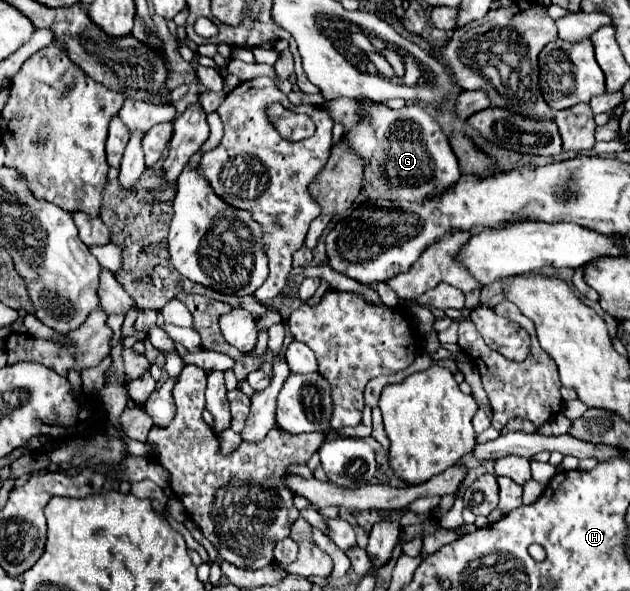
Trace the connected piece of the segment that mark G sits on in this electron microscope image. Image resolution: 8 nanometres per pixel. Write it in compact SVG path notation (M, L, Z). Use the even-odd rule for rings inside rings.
M336 98L326 102L324 108L334 122L344 124L352 148L366 160L362 190L368 194L368 200L420 200L456 184L460 178L458 158L436 120L420 106L390 110L382 102L372 102L368 104L370 118L358 118L358 104L358 100Z

